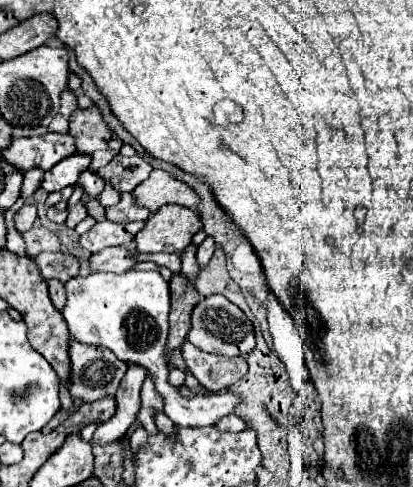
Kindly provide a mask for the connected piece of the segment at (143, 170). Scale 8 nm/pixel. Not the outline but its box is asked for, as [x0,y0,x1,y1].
[96,155,152,193]

